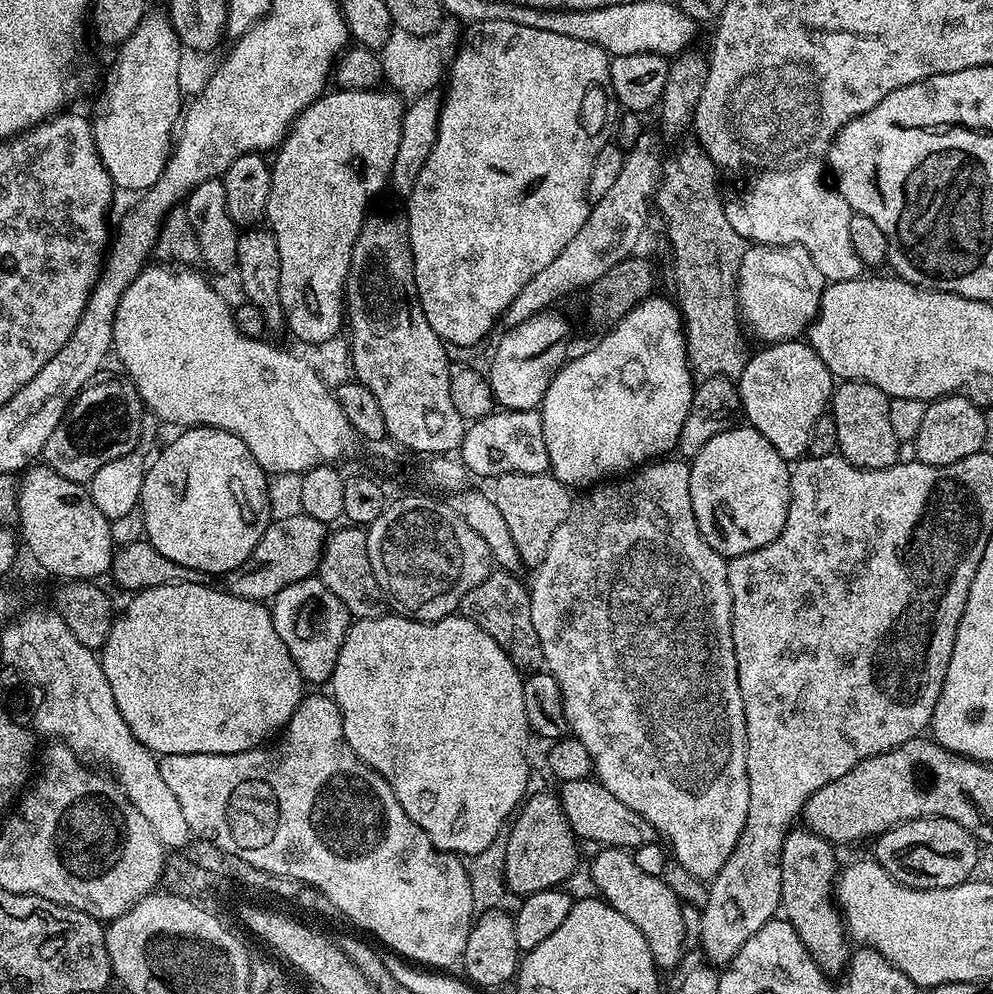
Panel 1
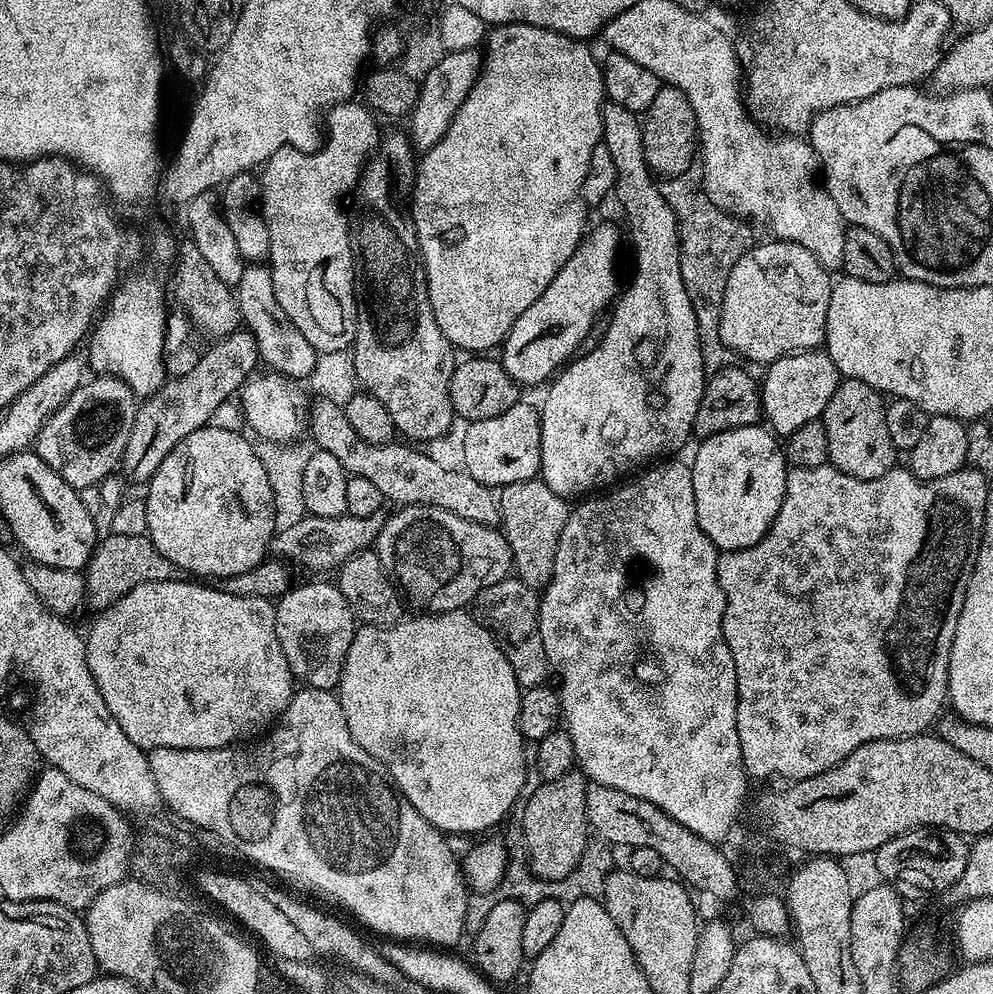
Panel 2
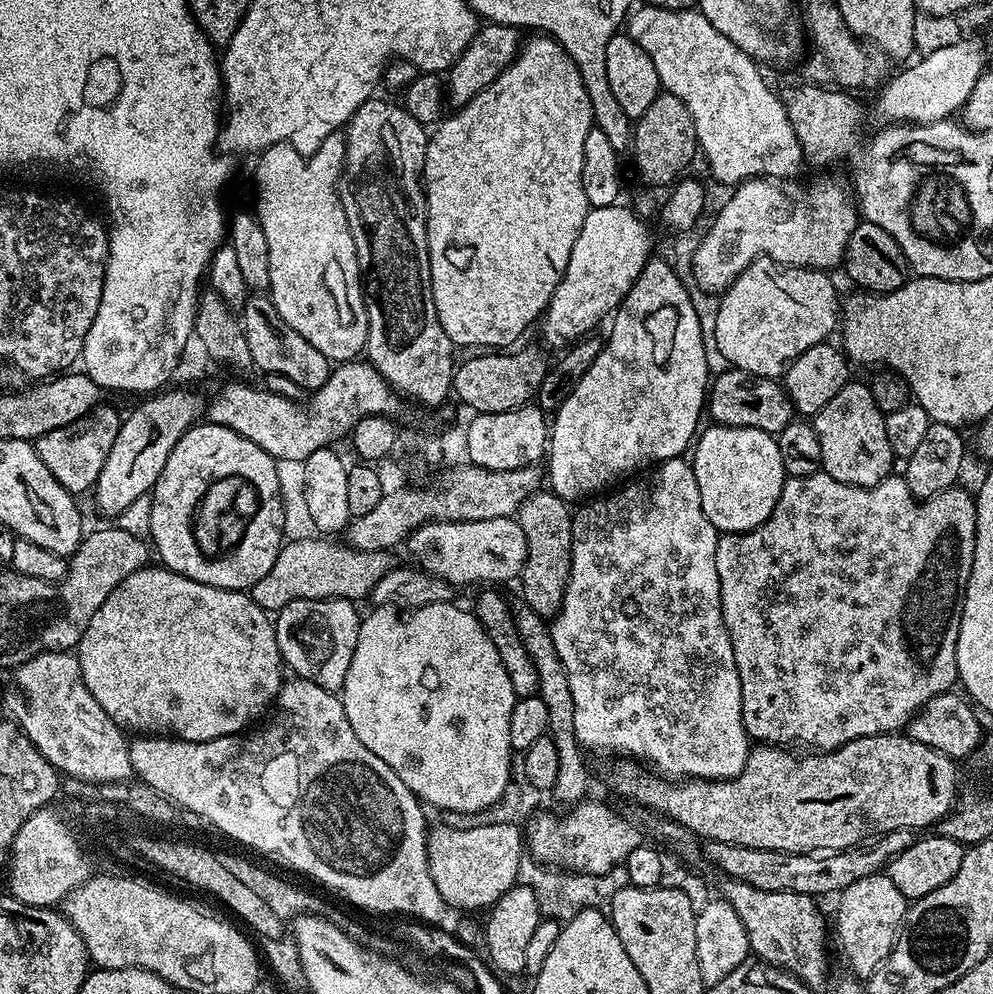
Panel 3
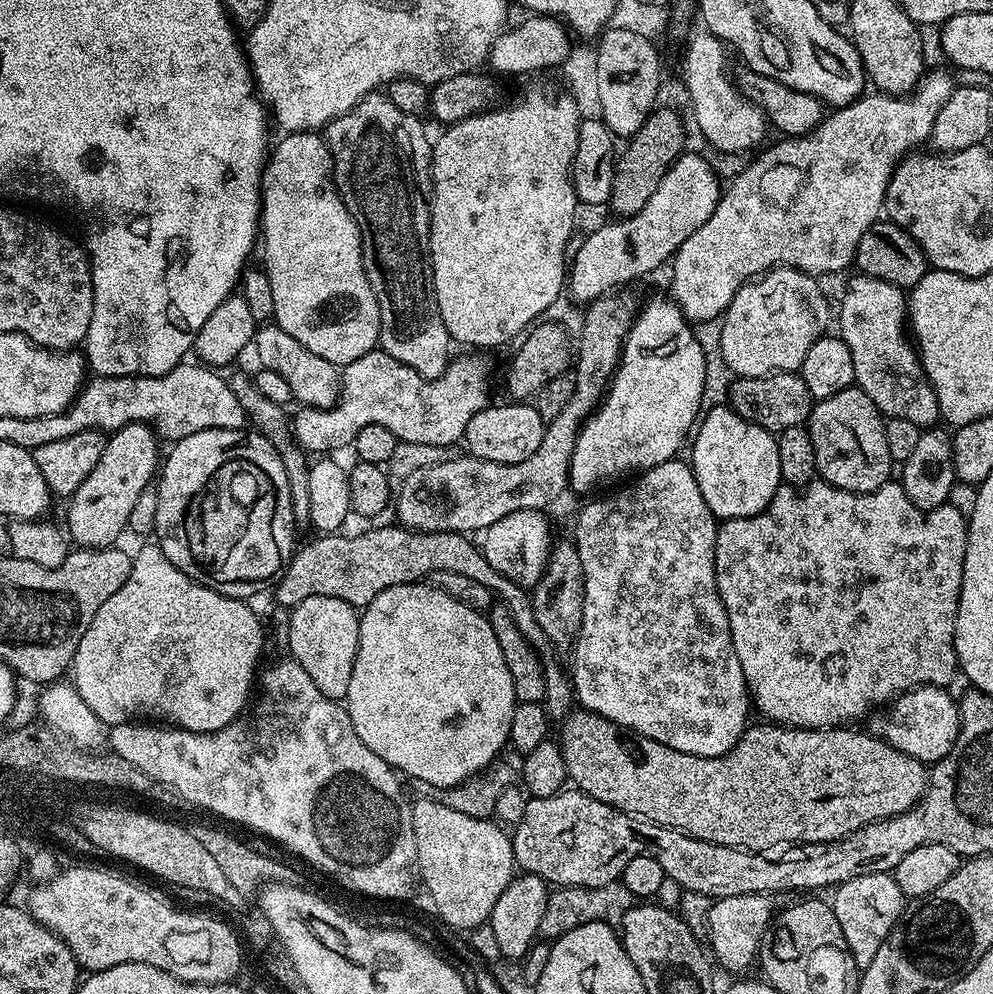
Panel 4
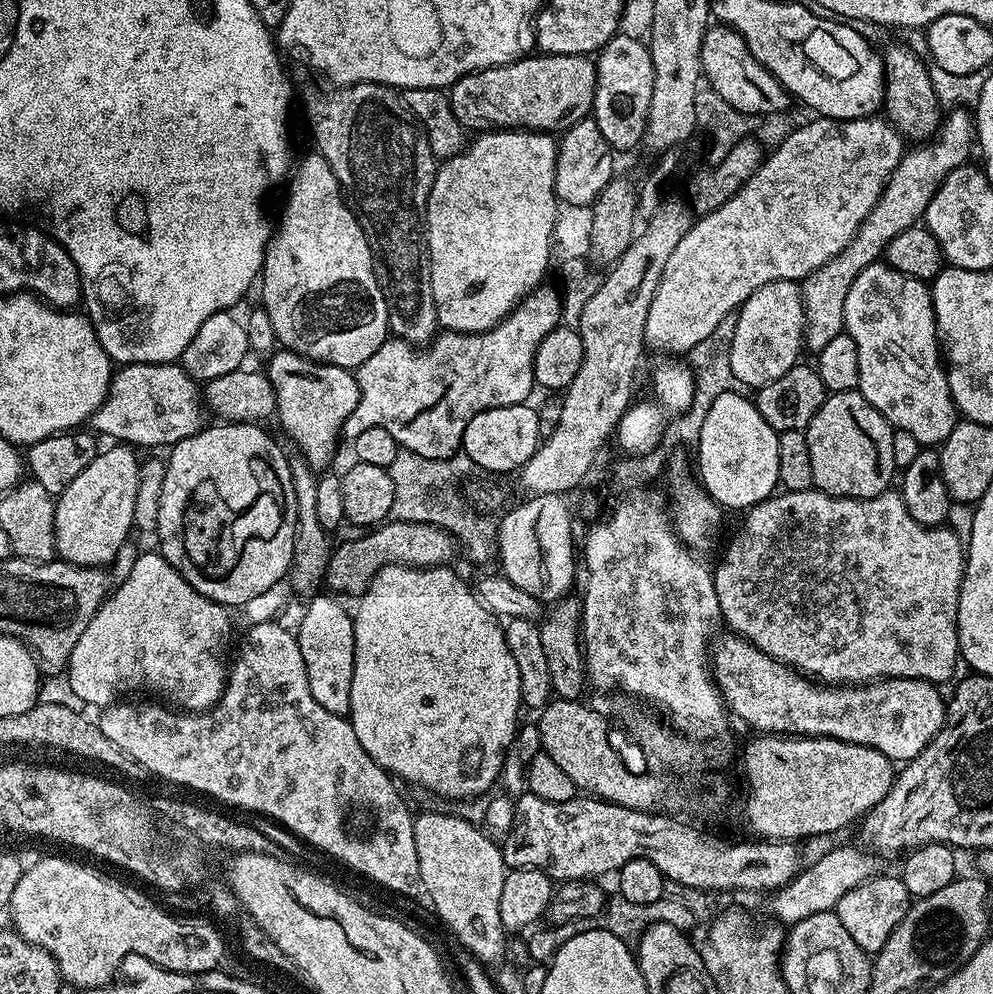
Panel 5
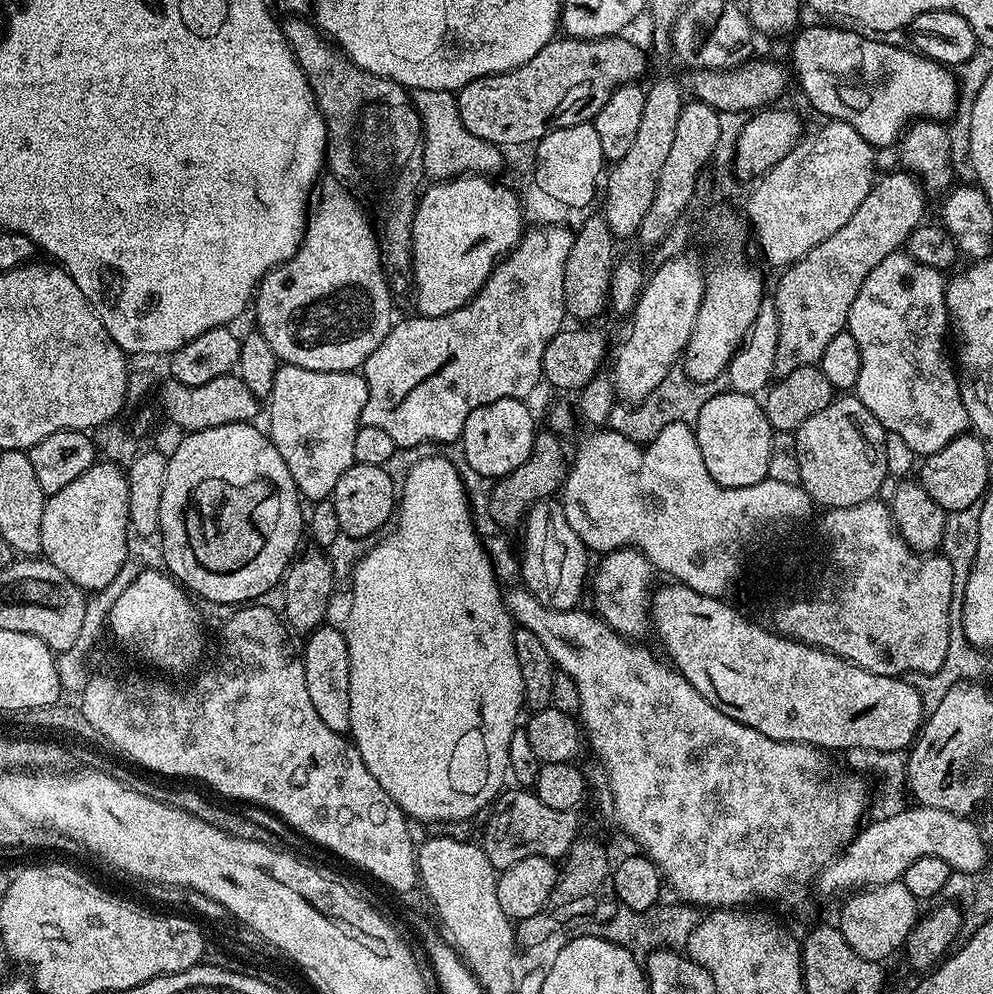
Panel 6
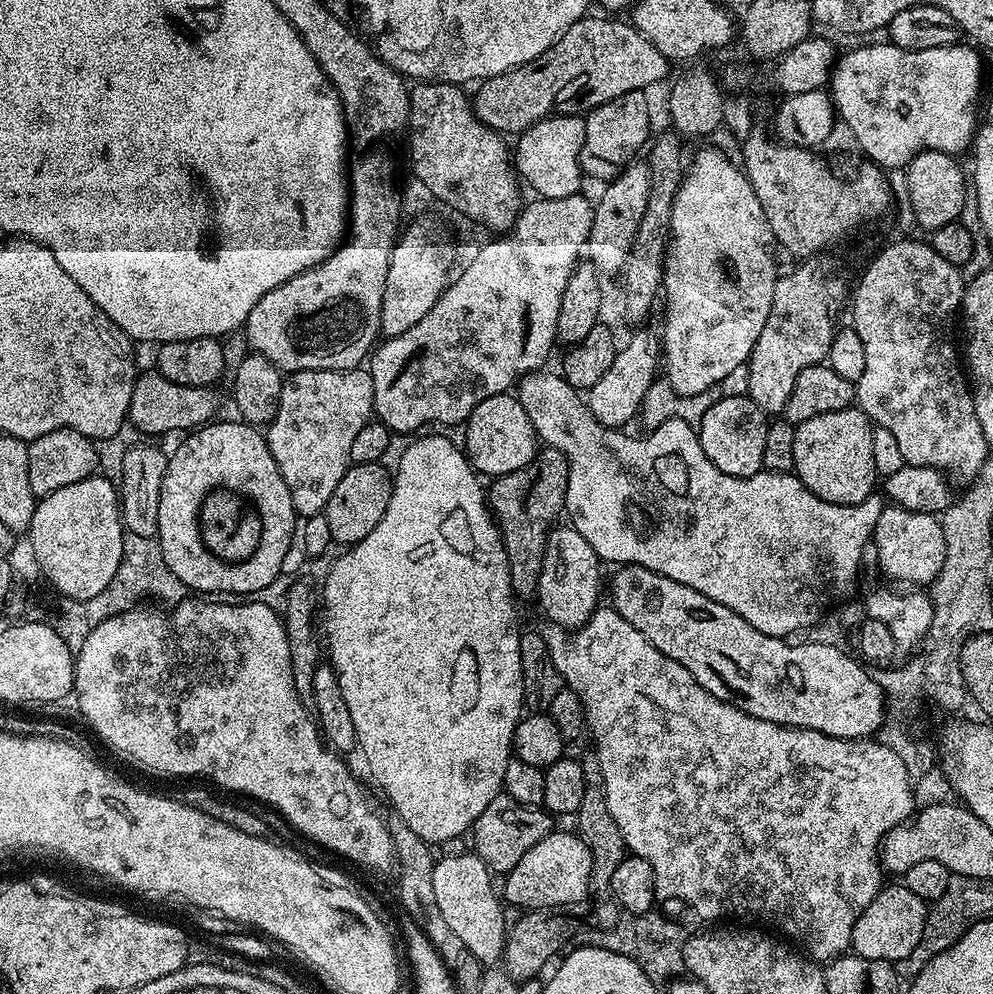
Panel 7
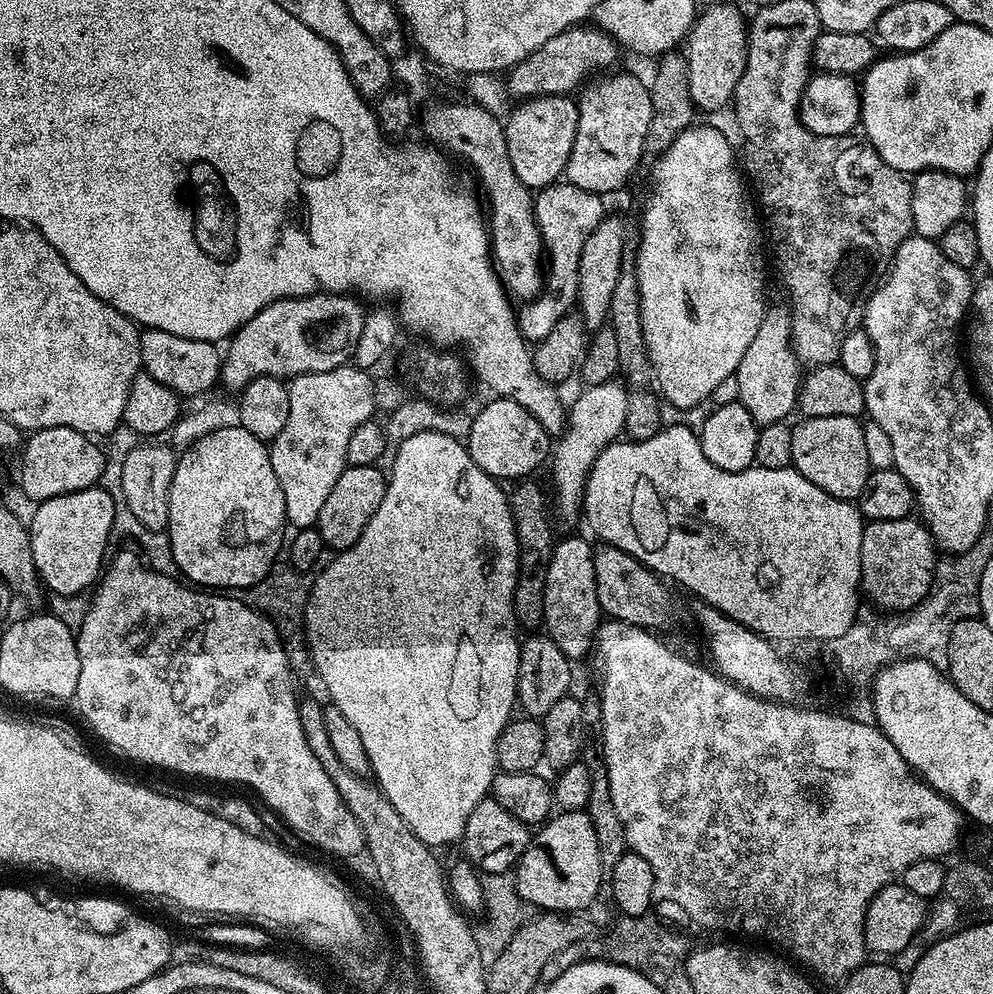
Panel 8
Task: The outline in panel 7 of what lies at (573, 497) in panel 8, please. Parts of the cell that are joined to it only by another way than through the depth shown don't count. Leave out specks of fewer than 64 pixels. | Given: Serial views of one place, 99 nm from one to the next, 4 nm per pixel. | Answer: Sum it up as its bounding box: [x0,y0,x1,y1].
[586,330,662,430]

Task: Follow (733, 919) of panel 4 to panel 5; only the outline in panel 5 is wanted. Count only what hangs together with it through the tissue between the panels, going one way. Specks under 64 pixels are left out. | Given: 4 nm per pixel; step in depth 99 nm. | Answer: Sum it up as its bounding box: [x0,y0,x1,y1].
[771,847,877,926]

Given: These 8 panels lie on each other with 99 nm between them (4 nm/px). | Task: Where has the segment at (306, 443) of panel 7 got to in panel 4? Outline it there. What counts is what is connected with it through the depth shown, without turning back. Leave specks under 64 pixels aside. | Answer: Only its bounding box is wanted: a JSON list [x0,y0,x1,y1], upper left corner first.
[254,322,340,408]

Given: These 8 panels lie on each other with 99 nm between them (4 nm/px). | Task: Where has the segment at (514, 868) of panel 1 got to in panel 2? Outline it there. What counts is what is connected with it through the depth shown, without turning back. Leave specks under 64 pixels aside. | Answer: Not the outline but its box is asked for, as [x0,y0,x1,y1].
[518,770,590,880]

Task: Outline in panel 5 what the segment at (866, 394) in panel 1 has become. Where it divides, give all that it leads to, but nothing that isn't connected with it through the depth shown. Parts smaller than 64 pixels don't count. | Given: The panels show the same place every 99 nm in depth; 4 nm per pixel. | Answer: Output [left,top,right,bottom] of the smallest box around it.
[803,391,898,500]

